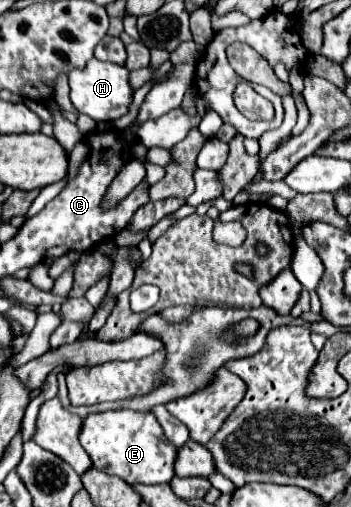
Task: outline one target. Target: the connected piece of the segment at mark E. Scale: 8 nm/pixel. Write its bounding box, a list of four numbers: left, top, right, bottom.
[80,409,178,485]

